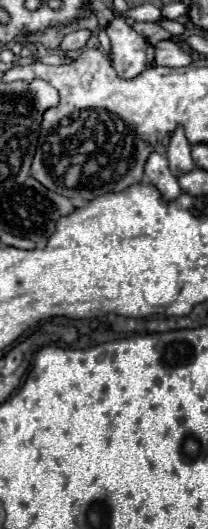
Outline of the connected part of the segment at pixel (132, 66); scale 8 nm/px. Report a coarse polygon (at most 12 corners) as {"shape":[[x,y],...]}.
{"shape":[[122,17],[108,23],[110,63],[122,79],[146,69],[148,43]]}

